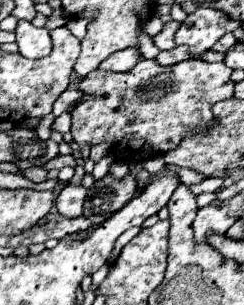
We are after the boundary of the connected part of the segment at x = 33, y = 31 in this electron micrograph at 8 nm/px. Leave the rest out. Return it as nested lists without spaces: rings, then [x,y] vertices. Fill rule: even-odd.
[[[29,21],[17,23],[17,45],[19,53],[27,59],[41,59],[51,53],[51,37],[47,27],[35,27]]]

